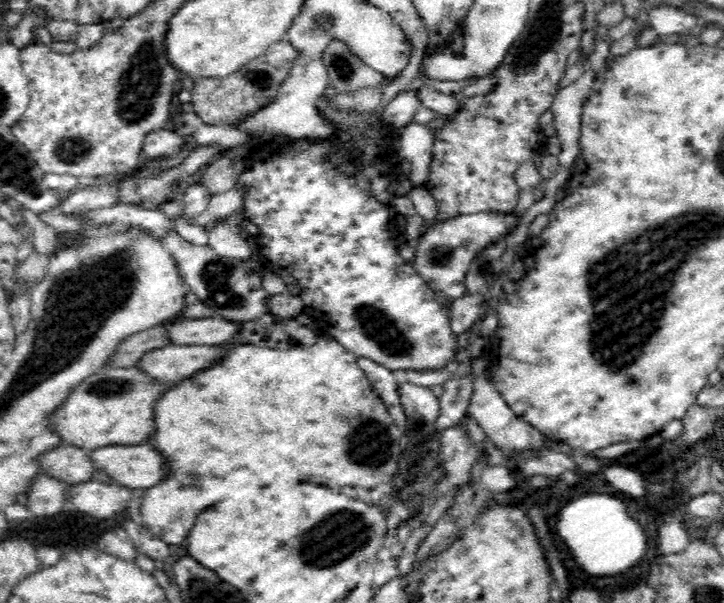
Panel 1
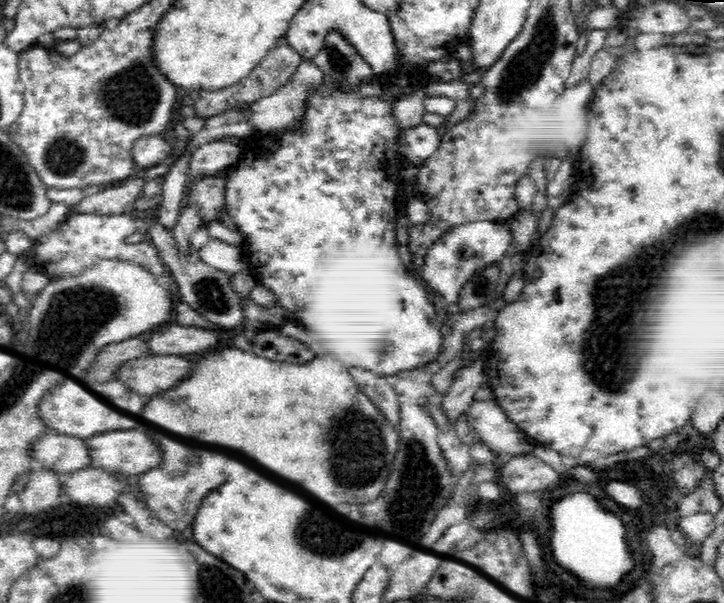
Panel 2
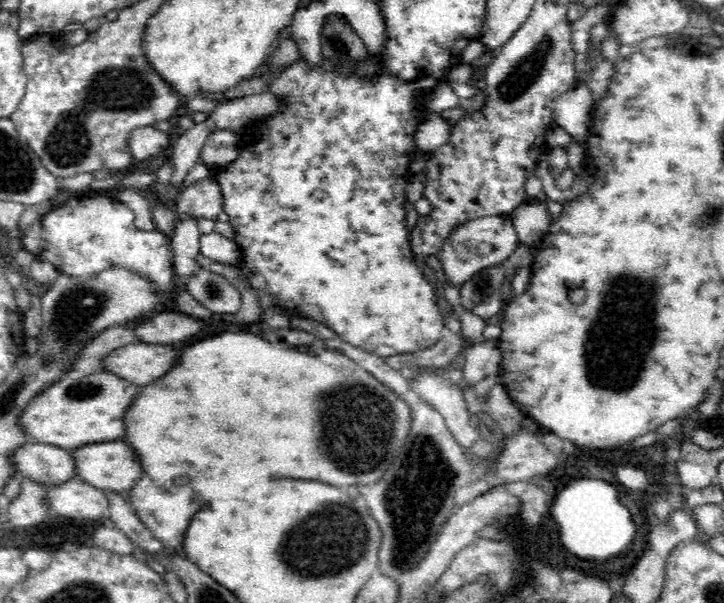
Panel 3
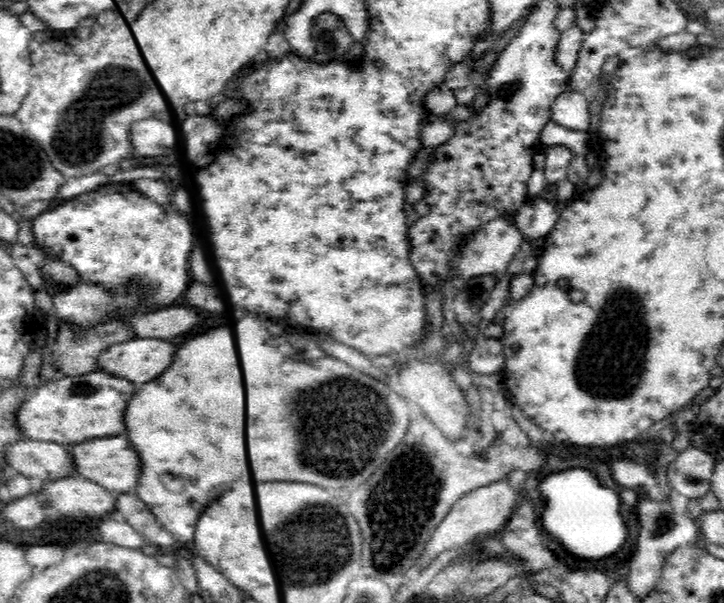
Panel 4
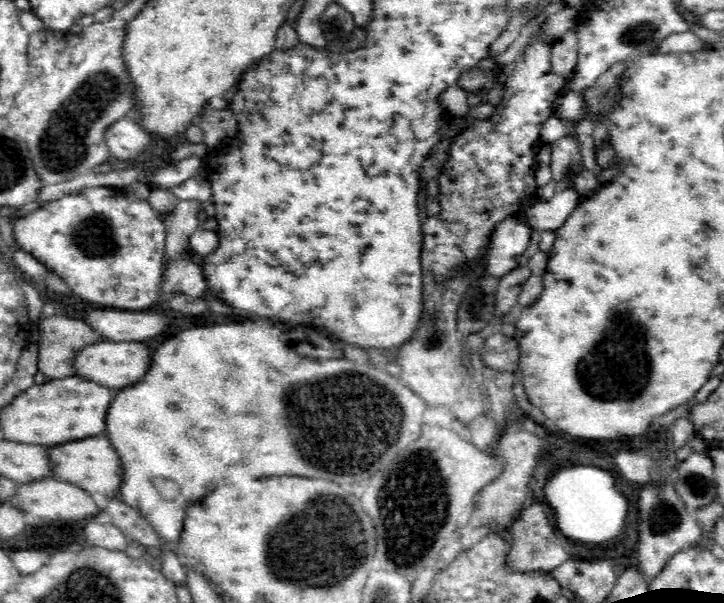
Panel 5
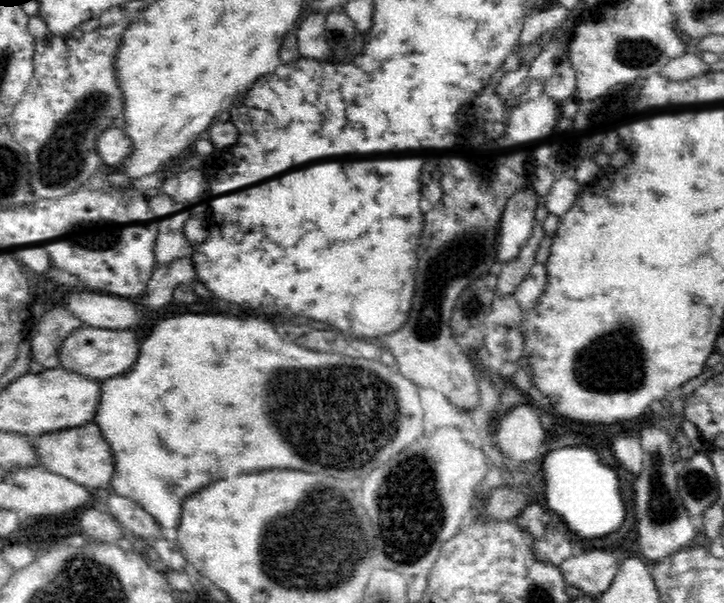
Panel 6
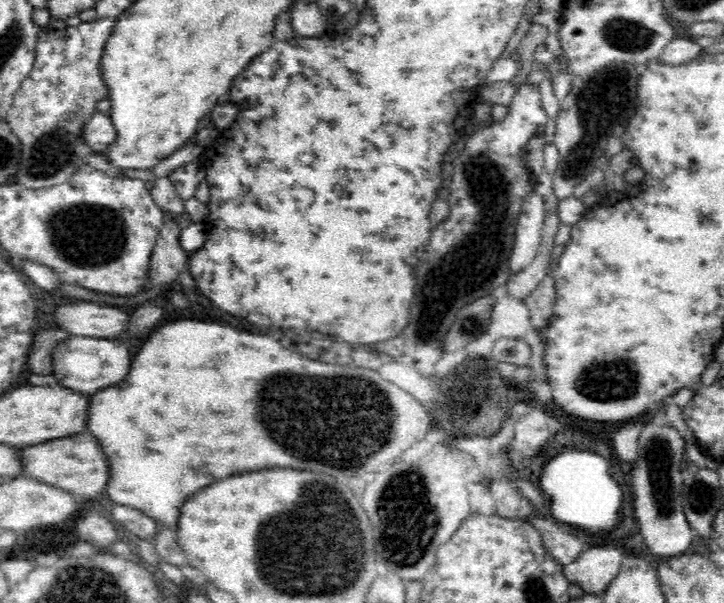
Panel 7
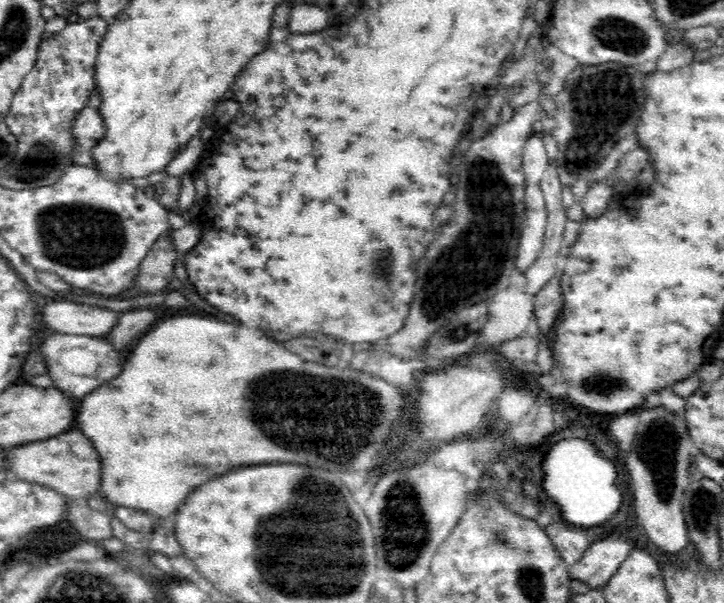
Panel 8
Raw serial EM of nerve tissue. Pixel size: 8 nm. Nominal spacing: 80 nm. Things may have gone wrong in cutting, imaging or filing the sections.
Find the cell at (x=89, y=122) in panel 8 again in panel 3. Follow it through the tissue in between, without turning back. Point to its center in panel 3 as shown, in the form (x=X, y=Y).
(x=145, y=142)

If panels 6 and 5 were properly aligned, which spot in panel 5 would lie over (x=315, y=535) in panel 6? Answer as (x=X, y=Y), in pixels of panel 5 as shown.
(x=315, y=537)

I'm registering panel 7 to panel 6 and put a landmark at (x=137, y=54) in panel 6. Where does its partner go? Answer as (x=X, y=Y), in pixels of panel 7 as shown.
(x=135, y=44)

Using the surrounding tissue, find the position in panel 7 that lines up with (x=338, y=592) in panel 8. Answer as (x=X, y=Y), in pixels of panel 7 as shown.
(x=338, y=592)

